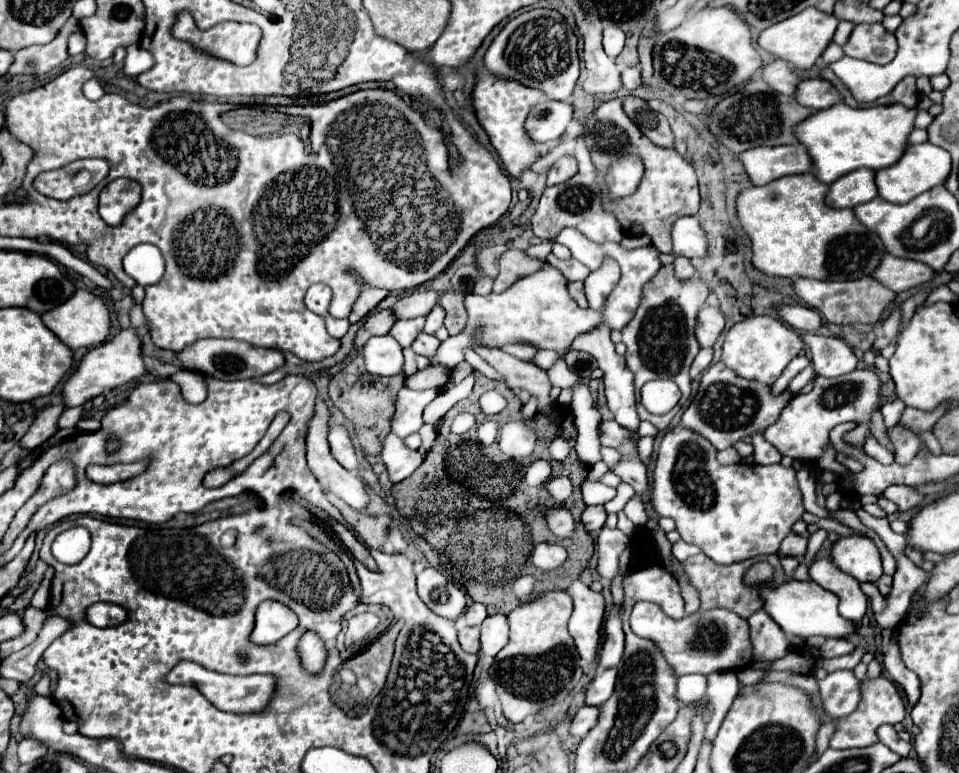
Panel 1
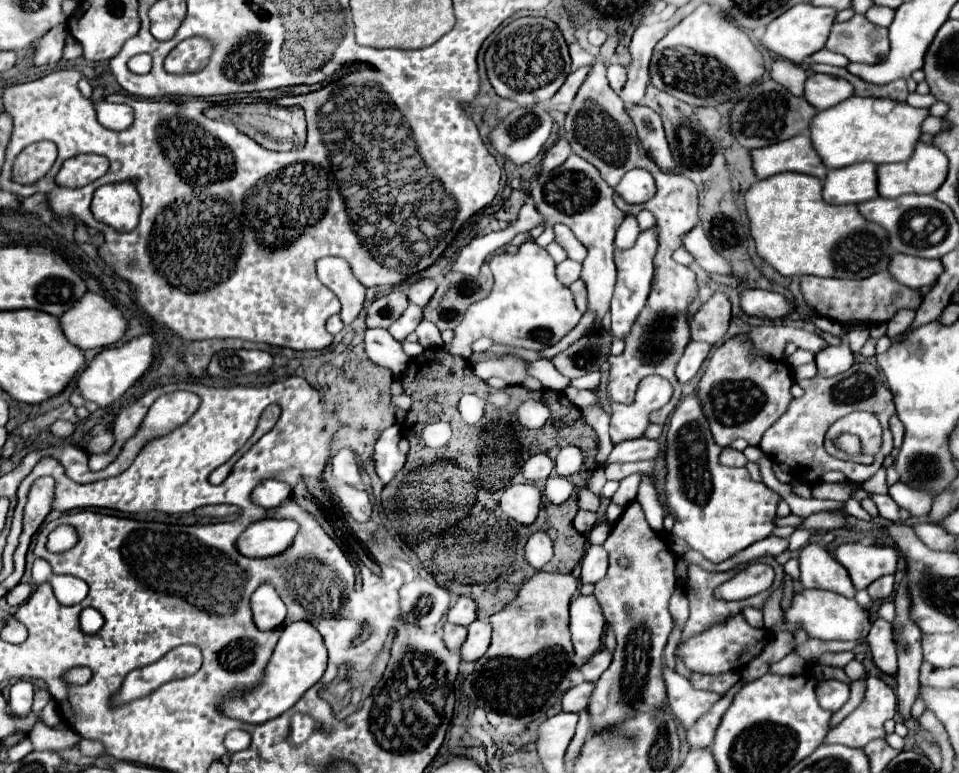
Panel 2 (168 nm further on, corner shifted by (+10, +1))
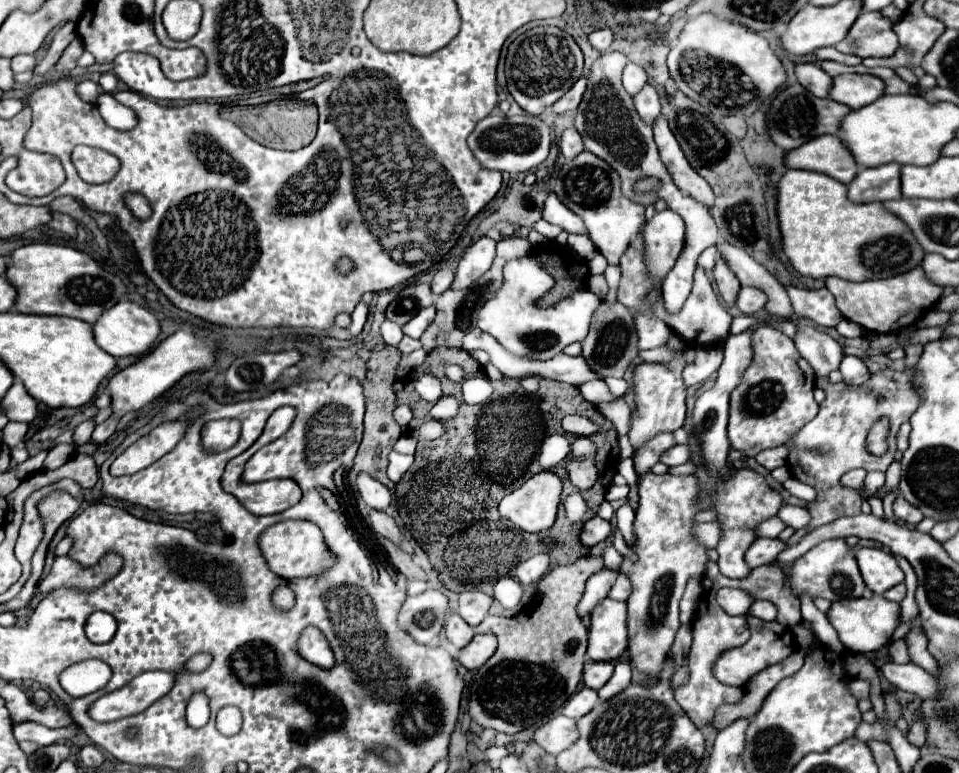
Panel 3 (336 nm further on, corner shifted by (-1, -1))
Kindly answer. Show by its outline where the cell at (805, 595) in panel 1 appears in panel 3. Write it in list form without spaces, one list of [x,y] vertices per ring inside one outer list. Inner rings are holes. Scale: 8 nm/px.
[[[877,594],[871,600],[847,598],[847,600],[833,602],[831,608],[827,610],[827,618],[829,618],[831,626],[837,630],[837,636],[847,650],[859,652],[859,654],[869,654],[873,650],[883,648],[889,642],[889,638],[899,622],[899,604],[883,600]]]

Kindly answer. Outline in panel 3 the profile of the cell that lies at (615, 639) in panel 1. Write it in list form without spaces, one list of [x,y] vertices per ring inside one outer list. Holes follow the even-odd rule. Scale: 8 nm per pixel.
[[[593,662],[583,672],[583,684],[587,688],[599,690],[613,676],[613,662]]]

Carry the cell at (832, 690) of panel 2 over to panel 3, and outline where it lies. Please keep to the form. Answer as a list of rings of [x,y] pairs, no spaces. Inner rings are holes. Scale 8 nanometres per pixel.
[[[851,680],[851,682],[849,682],[849,692],[851,692],[855,698],[869,696],[869,682],[865,682],[865,680]]]

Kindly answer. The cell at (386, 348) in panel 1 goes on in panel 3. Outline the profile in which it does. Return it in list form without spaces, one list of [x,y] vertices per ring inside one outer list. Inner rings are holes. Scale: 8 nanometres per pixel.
[[[385,320],[381,324],[381,336],[383,336],[385,344],[397,346],[401,342],[401,338],[403,338],[403,332],[401,332],[401,326],[399,324],[391,324],[389,320]]]

